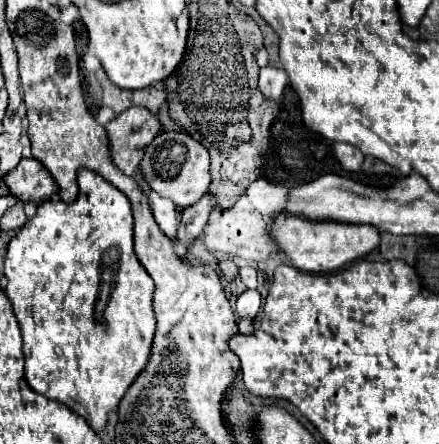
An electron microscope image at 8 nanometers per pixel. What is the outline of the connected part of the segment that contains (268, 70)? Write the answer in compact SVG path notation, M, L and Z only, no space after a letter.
M262 67L260 69L258 87L266 99L280 101L286 83L288 83L288 77L286 77L284 69L276 69L276 67Z

